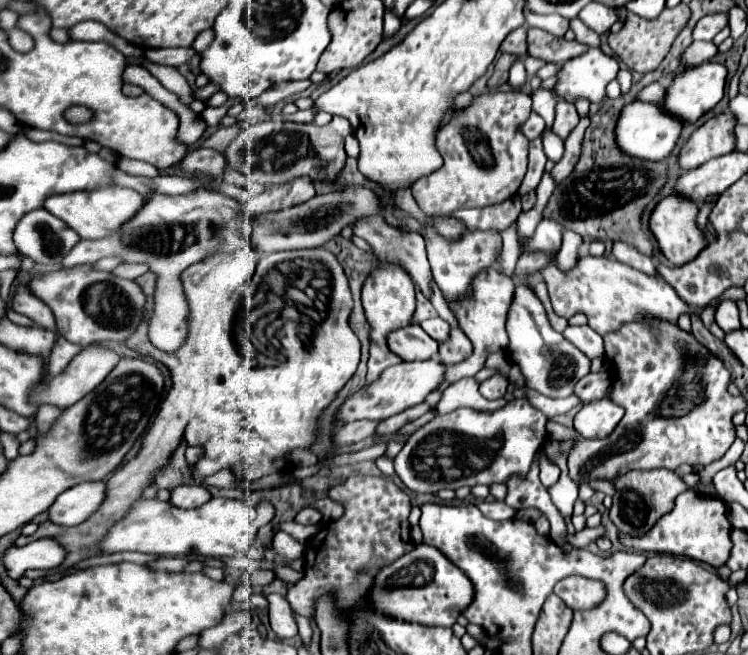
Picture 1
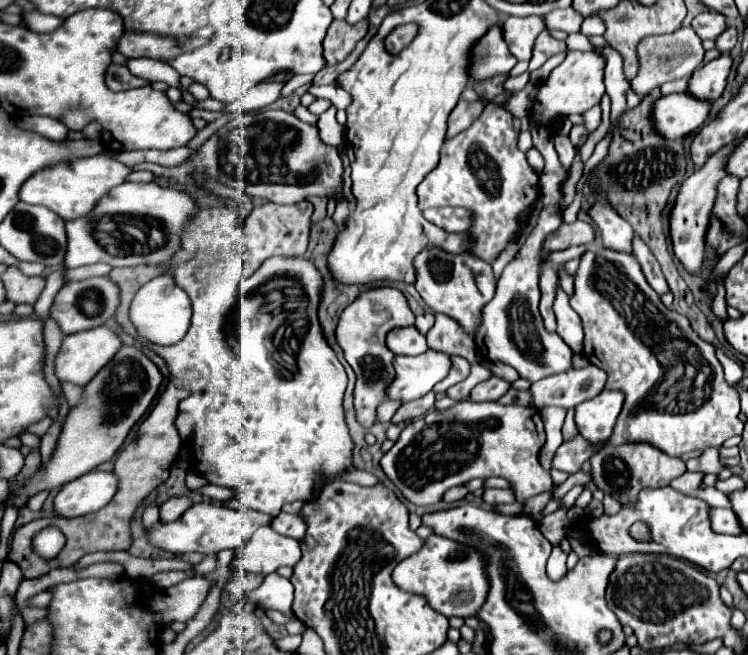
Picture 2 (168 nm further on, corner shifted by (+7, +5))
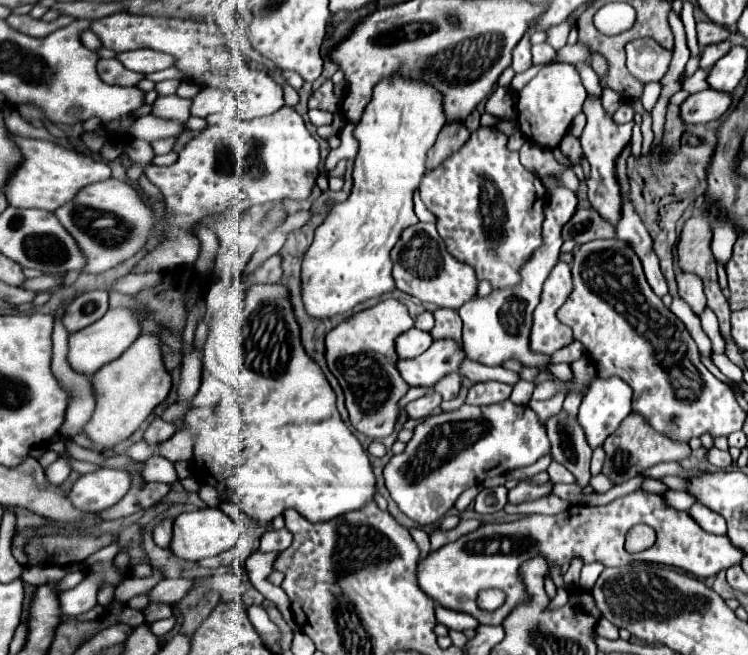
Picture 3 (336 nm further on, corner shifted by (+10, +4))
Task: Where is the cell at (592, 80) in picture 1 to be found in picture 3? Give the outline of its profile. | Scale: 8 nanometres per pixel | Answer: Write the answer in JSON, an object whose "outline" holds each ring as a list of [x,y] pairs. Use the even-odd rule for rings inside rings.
{"outline":[[[550,63],[544,65],[534,79],[518,93],[516,101],[516,121],[520,131],[528,141],[540,143],[542,147],[554,149],[560,145],[560,139],[568,133],[572,119],[582,111],[586,99],[586,89],[580,81],[580,75],[570,63]]]}

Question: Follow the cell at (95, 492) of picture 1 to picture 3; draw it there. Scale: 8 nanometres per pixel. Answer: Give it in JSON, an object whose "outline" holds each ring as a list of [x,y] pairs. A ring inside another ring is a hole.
{"outline":[[[102,467],[94,473],[82,475],[72,491],[70,501],[76,509],[86,513],[100,513],[112,505],[116,505],[130,489],[132,475],[122,469]]]}

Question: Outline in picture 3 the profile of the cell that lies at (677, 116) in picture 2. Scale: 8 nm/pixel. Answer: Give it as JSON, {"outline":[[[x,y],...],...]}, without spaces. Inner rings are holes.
{"outline":[[[706,89],[690,95],[682,107],[682,119],[686,123],[710,123],[720,119],[732,105],[732,95],[716,89]]]}

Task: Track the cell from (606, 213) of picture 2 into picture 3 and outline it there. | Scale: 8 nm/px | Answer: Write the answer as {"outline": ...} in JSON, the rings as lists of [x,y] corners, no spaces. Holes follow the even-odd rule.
{"outline":[[[588,95],[582,107],[582,113],[586,115],[588,123],[584,127],[584,133],[580,137],[584,155],[592,167],[592,177],[586,179],[588,185],[588,199],[590,205],[596,207],[596,211],[600,211],[600,215],[604,215],[604,219],[608,219],[610,223],[616,225],[616,221],[620,219],[620,205],[622,205],[622,197],[620,197],[620,185],[616,179],[616,159],[622,153],[622,149],[628,145],[630,137],[632,137],[632,127],[634,123],[616,123],[612,119],[612,115],[608,115],[602,107],[600,97],[592,97]]]}

